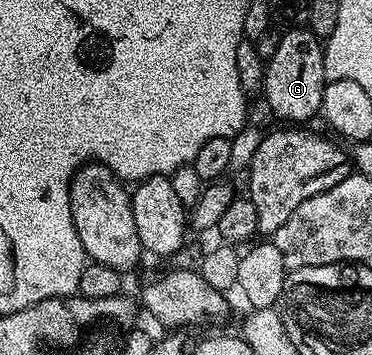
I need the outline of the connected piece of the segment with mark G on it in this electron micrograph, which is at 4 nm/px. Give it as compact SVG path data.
M288 28L280 35L278 52L274 52L272 58L267 59L264 70L264 98L268 106L280 118L285 118L288 124L304 124L307 118L317 117L320 114L322 104L322 92L324 91L324 52L321 39L317 38L307 28Z

